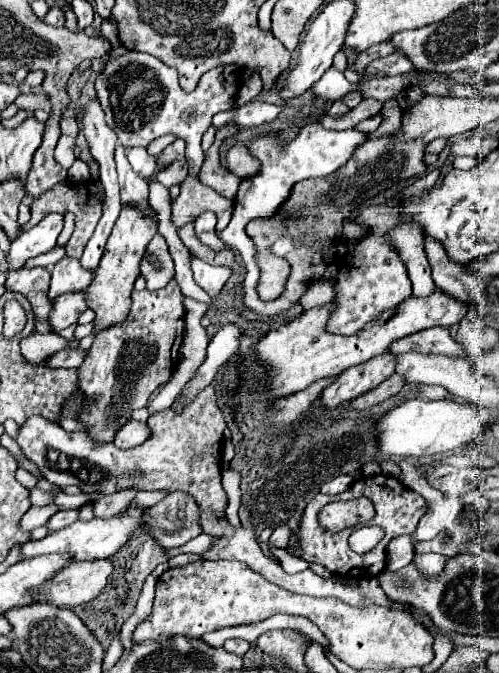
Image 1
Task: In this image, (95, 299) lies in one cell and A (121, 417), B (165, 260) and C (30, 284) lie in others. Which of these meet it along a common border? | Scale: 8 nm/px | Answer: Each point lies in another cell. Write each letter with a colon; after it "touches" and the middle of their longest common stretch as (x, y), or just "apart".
A: touches (124, 321)
B: touches (144, 253)
C: apart

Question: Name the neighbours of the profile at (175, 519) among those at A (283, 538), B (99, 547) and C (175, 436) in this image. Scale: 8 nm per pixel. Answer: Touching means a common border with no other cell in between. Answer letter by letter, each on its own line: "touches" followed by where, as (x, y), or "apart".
A: apart
B: touches (141, 519)
C: touches (194, 502)

